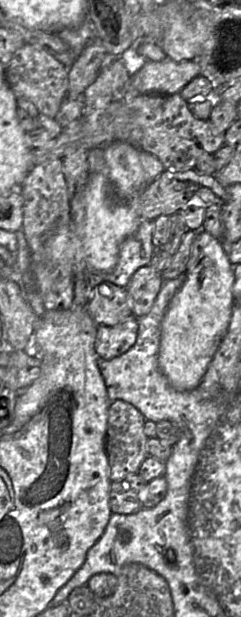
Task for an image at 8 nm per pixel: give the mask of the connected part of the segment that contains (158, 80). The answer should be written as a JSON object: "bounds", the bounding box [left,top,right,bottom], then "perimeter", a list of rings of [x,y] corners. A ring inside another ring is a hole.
{"bounds":[128,57,200,95],"perimeter":[[[168,57],[158,62],[146,60],[131,76],[128,88],[139,94],[171,95],[180,93],[198,75],[200,66],[192,60],[175,61]]]}

